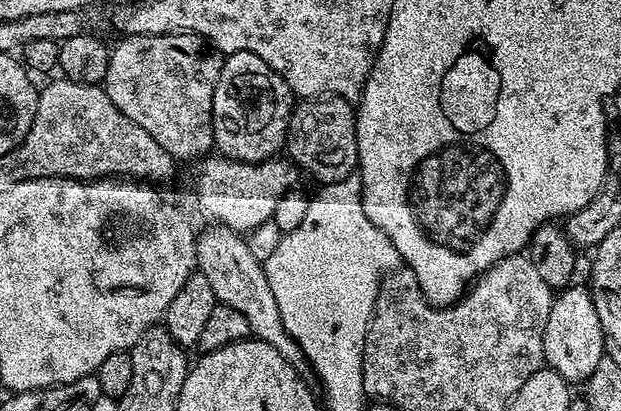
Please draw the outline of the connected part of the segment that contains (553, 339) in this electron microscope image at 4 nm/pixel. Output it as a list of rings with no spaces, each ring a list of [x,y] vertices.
[[[570,286],[556,293],[551,314],[543,330],[545,364],[573,386],[588,380],[595,366],[599,366],[599,362],[605,357],[605,335],[599,314],[595,314],[592,291],[585,286],[577,287]]]

